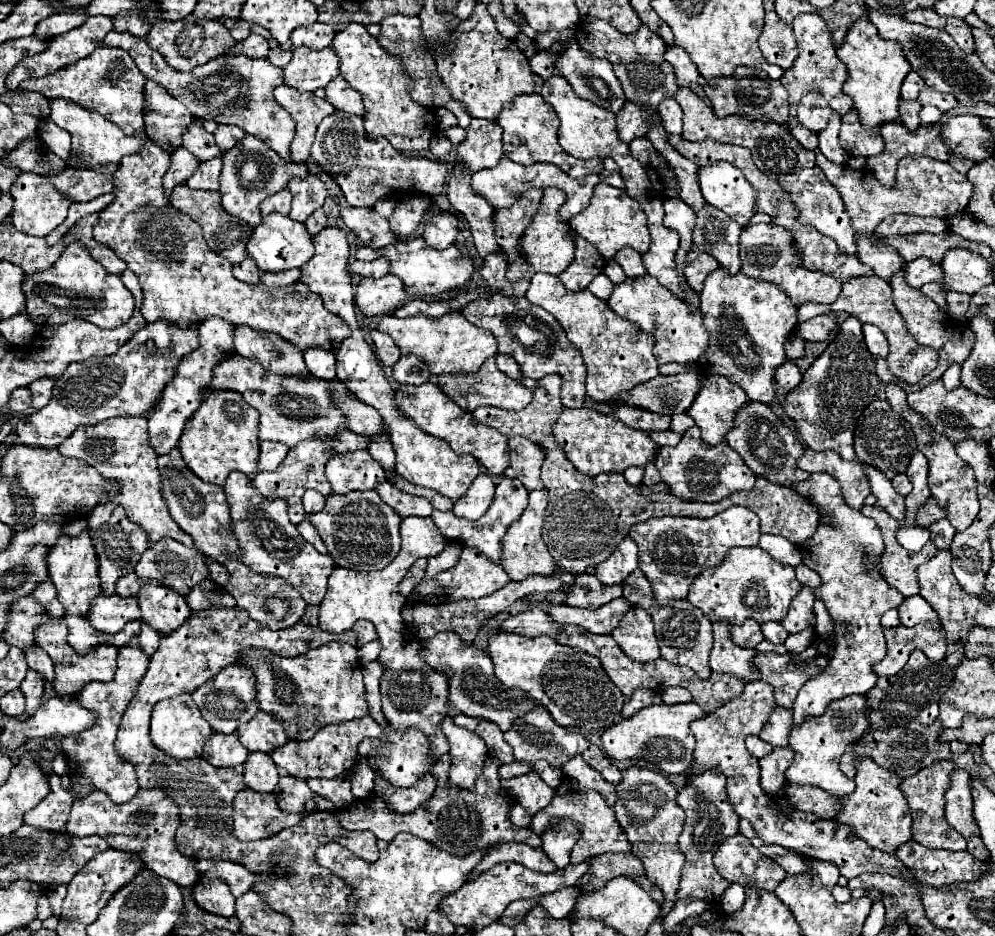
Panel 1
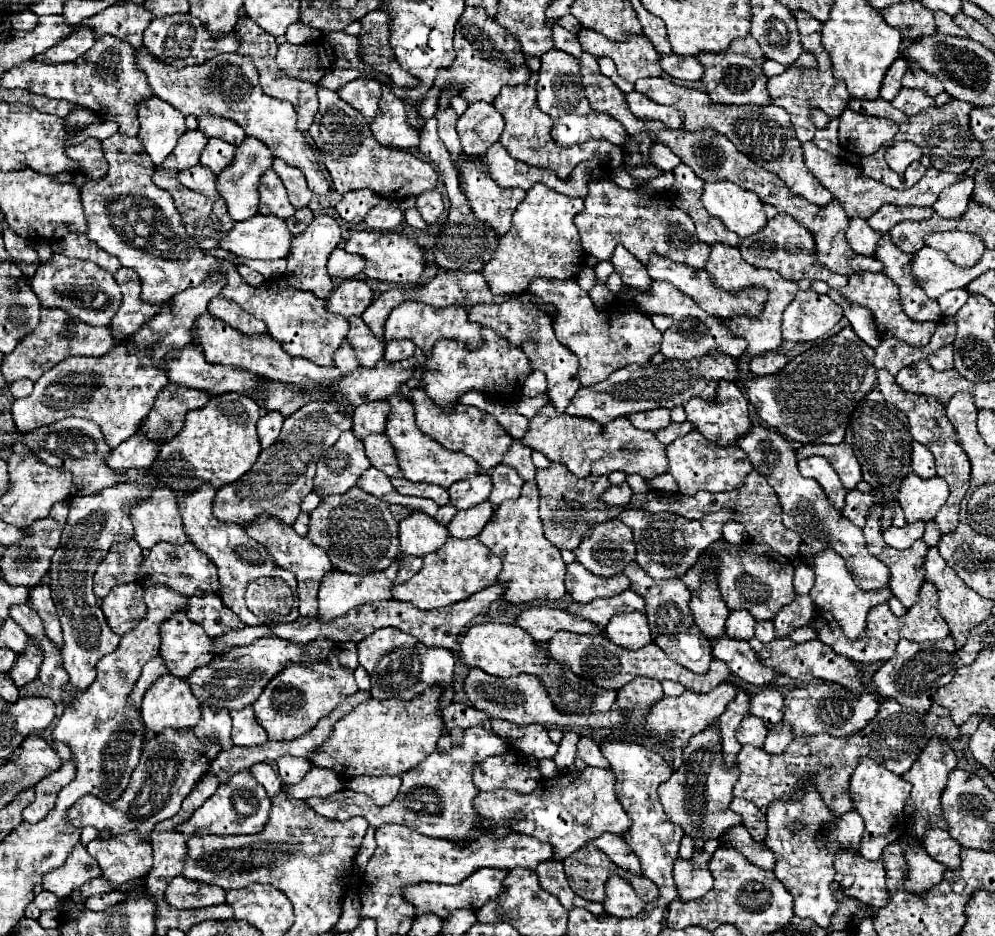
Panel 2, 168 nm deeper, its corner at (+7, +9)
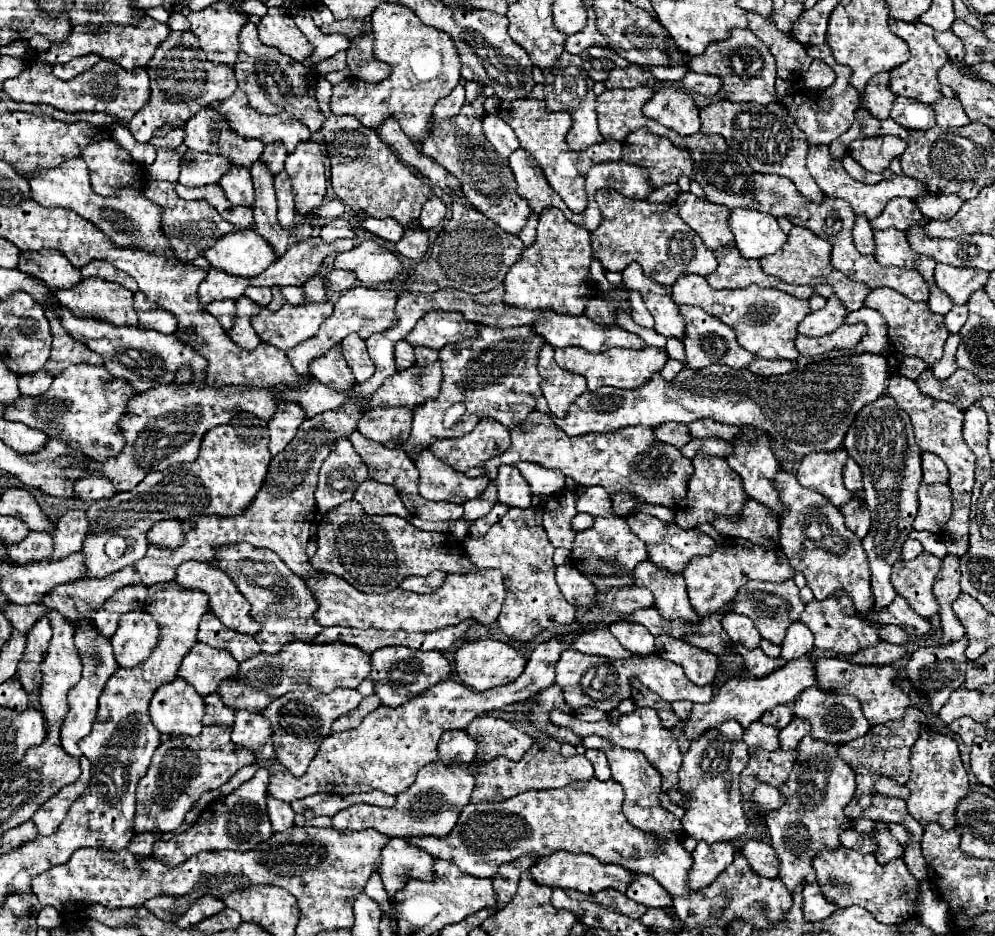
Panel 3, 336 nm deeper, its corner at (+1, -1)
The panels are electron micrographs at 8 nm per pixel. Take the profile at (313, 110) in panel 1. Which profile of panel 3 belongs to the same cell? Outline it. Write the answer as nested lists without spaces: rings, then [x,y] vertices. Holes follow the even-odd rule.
[[[244,23],[240,31],[240,53],[236,61],[236,79],[238,87],[248,95],[248,105],[262,115],[276,115],[280,111],[292,113],[300,123],[304,123],[310,133],[320,131],[324,117],[316,107],[314,87],[310,89],[306,81],[292,83],[292,75],[302,75],[302,65],[292,61],[292,57],[280,53],[278,49],[266,47],[258,39],[258,29],[254,23]],[[248,43],[248,45],[244,45]]]

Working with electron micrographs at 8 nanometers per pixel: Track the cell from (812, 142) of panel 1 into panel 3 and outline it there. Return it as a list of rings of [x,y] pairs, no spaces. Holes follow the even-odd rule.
[[[826,43],[808,47],[808,55],[828,63],[836,73],[836,83],[830,89],[824,89],[824,91],[804,91],[804,93],[788,95],[788,97],[782,99],[782,103],[788,109],[788,113],[792,113],[792,117],[796,119],[796,125],[806,133],[810,145],[822,145],[822,143],[830,145],[830,141],[840,137],[852,125],[854,113],[860,107],[860,93],[856,93],[856,89],[852,89],[852,85],[848,83],[850,75],[852,75],[852,69],[848,69],[846,65],[836,63],[836,59],[832,57],[832,51]]]

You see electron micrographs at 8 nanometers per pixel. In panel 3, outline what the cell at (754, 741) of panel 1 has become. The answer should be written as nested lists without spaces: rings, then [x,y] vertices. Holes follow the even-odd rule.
[[[754,721],[746,731],[744,731],[744,743],[748,747],[762,747],[762,749],[778,749],[778,733],[774,727],[764,725],[760,721]]]

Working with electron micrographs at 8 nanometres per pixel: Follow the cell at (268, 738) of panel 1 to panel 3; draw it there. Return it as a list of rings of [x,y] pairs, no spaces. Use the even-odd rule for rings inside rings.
[[[238,711],[234,725],[232,725],[232,741],[236,745],[244,745],[256,751],[258,759],[274,759],[274,745],[272,745],[272,725],[260,713]]]

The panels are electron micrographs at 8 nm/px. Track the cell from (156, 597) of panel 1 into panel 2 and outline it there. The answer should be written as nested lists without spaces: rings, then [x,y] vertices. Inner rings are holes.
[[[182,609],[160,623],[160,639],[160,655],[166,659],[174,677],[184,679],[190,671],[206,665],[214,657],[212,639]]]

